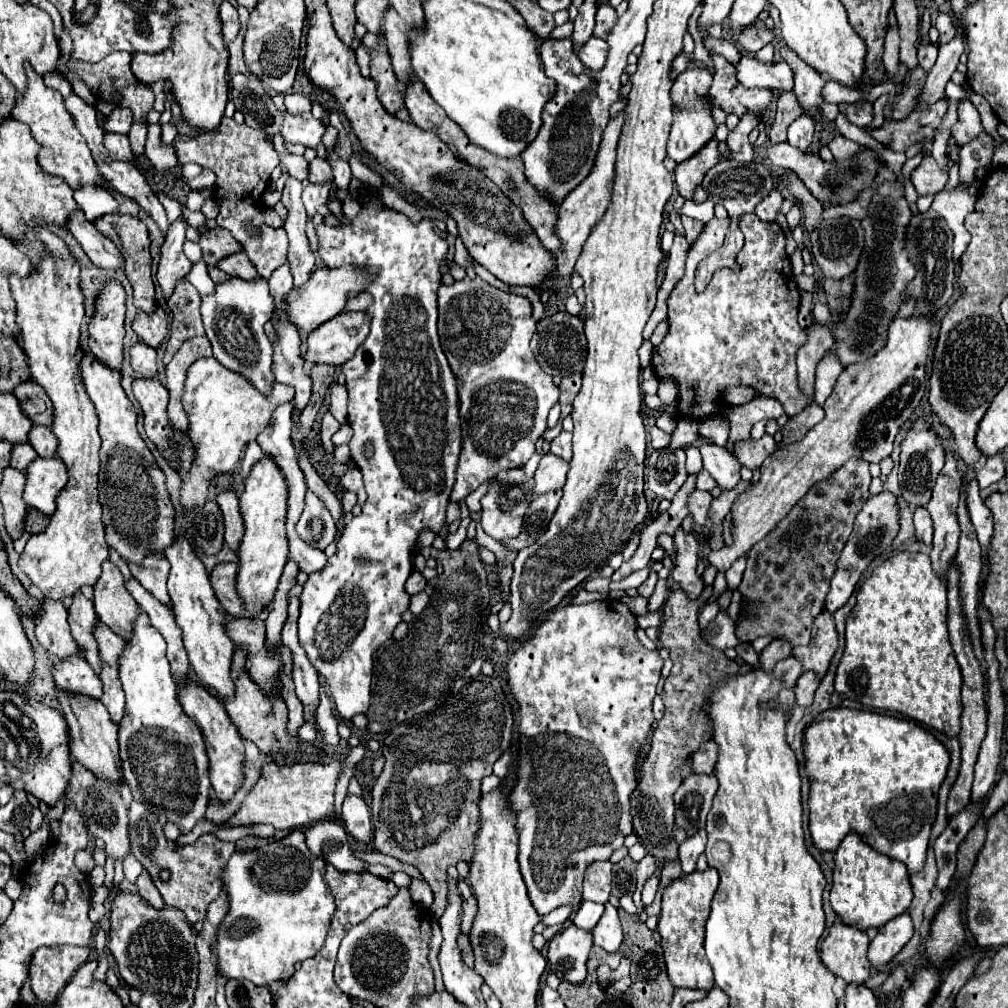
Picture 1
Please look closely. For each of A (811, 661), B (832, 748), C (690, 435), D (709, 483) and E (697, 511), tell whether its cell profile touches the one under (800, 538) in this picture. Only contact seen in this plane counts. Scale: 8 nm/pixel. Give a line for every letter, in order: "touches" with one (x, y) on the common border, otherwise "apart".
A: touches (809, 631)
B: apart
C: apart
D: apart
E: apart

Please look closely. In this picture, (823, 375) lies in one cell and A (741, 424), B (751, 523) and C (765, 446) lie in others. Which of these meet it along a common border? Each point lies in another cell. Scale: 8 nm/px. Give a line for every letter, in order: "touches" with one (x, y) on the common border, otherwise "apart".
A: apart
B: touches (834, 386)
C: apart

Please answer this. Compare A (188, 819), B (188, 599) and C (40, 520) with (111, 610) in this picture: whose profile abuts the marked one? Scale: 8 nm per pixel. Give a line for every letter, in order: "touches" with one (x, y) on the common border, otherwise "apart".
A: touches (138, 606)
B: apart
C: apart

